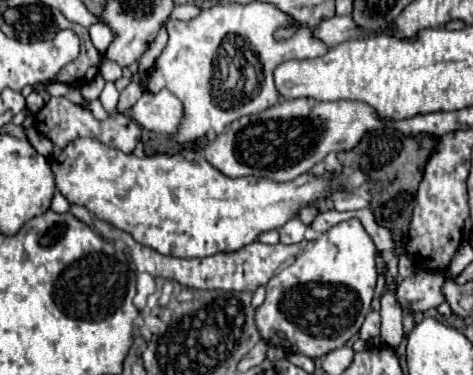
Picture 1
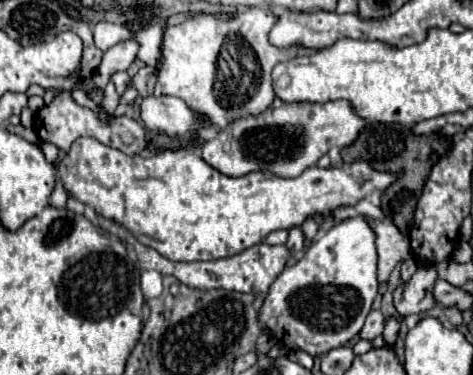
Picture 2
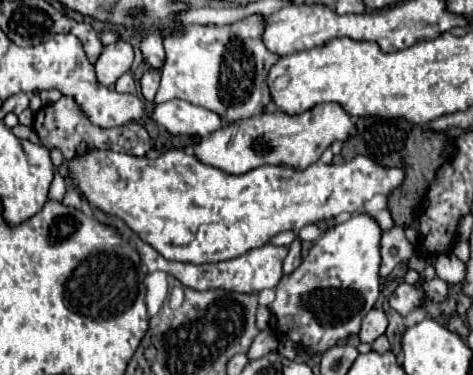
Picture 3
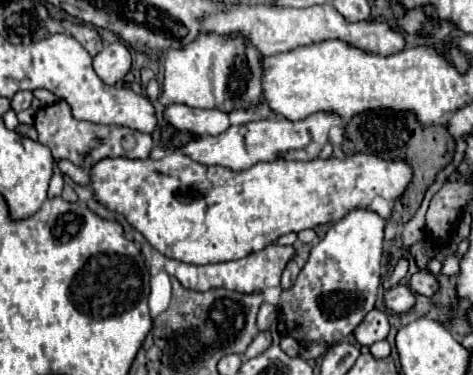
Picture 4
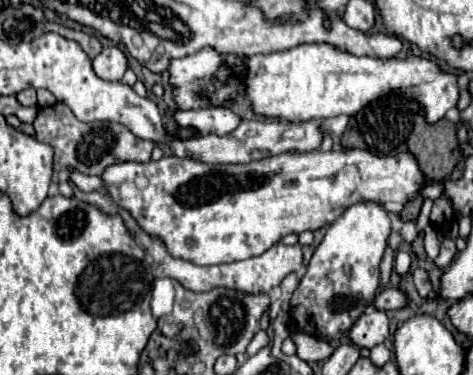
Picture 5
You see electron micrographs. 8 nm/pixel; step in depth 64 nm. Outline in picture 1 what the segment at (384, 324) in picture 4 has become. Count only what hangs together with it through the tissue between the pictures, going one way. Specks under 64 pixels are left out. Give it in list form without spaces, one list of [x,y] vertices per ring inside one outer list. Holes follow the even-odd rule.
[[[372,310],[372,312],[366,316],[366,320],[364,320],[362,328],[360,328],[360,338],[362,338],[362,340],[372,340],[372,338],[376,338],[376,336],[380,336],[380,314]]]

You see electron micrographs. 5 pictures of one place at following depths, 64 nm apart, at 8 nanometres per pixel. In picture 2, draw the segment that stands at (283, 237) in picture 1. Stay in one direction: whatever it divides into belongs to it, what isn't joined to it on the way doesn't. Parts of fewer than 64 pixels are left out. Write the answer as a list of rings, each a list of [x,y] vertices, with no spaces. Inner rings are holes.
[[[292,226],[292,228],[288,228],[288,240],[286,240],[286,246],[294,252],[294,254],[298,254],[302,248],[304,248],[304,232],[302,232],[302,228],[300,226]]]

